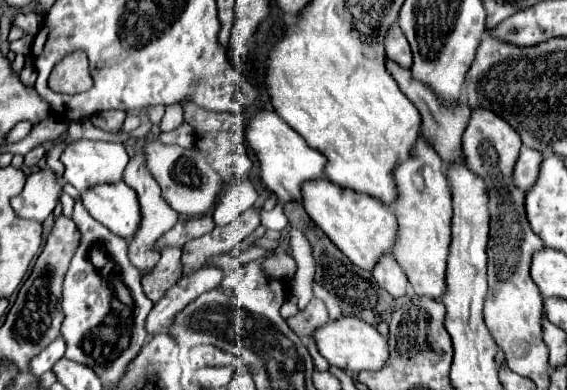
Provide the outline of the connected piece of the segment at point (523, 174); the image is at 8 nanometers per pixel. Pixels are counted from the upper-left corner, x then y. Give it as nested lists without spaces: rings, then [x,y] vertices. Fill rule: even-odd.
[[[521,147],[517,165],[513,169],[513,183],[519,185],[519,189],[527,191],[535,183],[535,179],[537,179],[541,161],[543,161],[543,155],[539,151],[529,149],[529,147]]]

